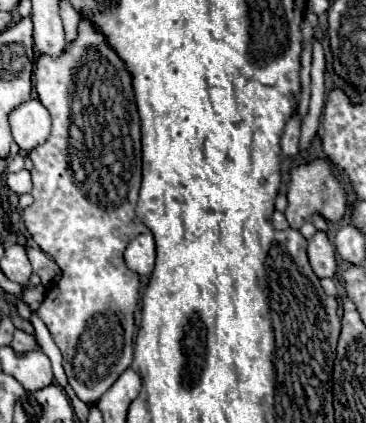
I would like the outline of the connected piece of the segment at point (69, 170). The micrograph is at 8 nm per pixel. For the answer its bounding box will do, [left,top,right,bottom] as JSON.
[23,17,149,405]

